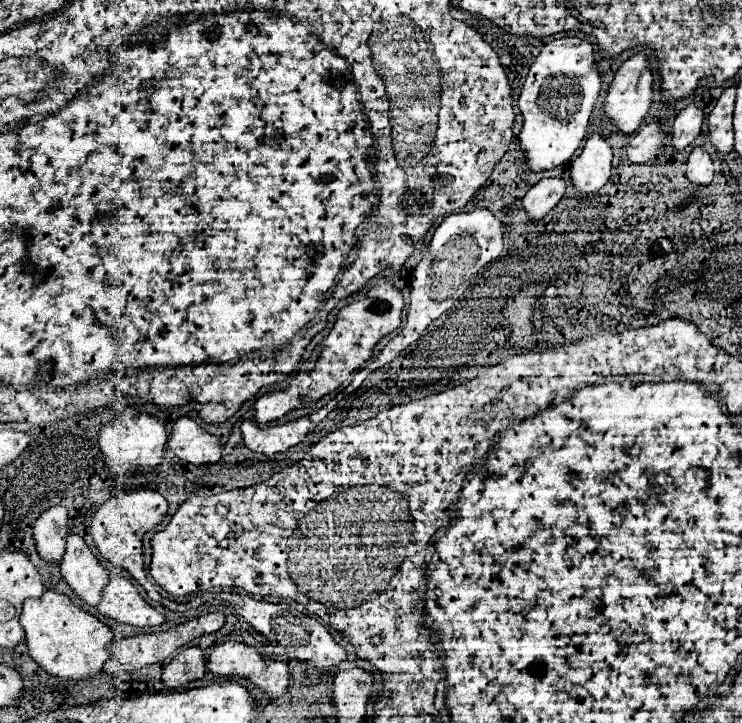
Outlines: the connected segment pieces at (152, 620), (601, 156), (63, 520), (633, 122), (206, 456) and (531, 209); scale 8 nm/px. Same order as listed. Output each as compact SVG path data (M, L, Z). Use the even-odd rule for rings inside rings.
M122 575L110 577L102 595L104 597L98 605L98 611L110 619L134 627L160 627L166 621L166 617L154 607L150 607L140 597L136 587Z
M594 133L582 153L570 163L570 177L576 193L596 193L606 185L612 171L612 149L610 145Z
M52 507L52 517L38 517L34 525L36 551L46 563L60 563L68 537L68 511Z
M636 53L628 61L624 61L622 67L618 69L618 73L614 75L614 81L610 83L608 95L604 99L604 115L616 125L616 129L620 133L624 133L624 135L634 133L646 119L646 113L650 109L650 99L654 95L652 83L654 83L652 71L648 69L648 61L642 53Z
M180 417L178 421L174 421L174 429L168 439L168 449L184 463L190 463L196 467L214 465L222 457L218 439L206 433L190 417Z
M542 179L536 185L532 185L522 199L528 219L532 223L544 219L544 215L550 209L554 209L554 205L562 199L564 191L566 191L566 183L562 179Z

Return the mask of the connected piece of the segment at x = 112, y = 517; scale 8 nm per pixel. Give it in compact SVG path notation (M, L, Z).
M136 489L118 497L110 497L102 507L98 507L92 519L92 537L98 553L104 559L112 561L116 567L126 569L136 581L140 581L140 585L148 585L144 571L143 535L156 525L160 525L166 513L168 513L168 503L158 491Z

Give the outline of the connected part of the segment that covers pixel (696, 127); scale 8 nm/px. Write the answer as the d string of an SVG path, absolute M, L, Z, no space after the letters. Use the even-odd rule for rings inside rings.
M692 105L682 109L672 125L672 147L674 153L682 153L686 147L694 143L694 139L700 135L704 123L704 113L700 107Z

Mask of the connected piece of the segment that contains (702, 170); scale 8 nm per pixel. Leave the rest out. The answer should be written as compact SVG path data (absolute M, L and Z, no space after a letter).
M696 147L688 161L686 161L686 177L690 183L694 185L710 185L712 177L714 177L714 167L712 167L712 159L706 151L702 151L700 147Z

